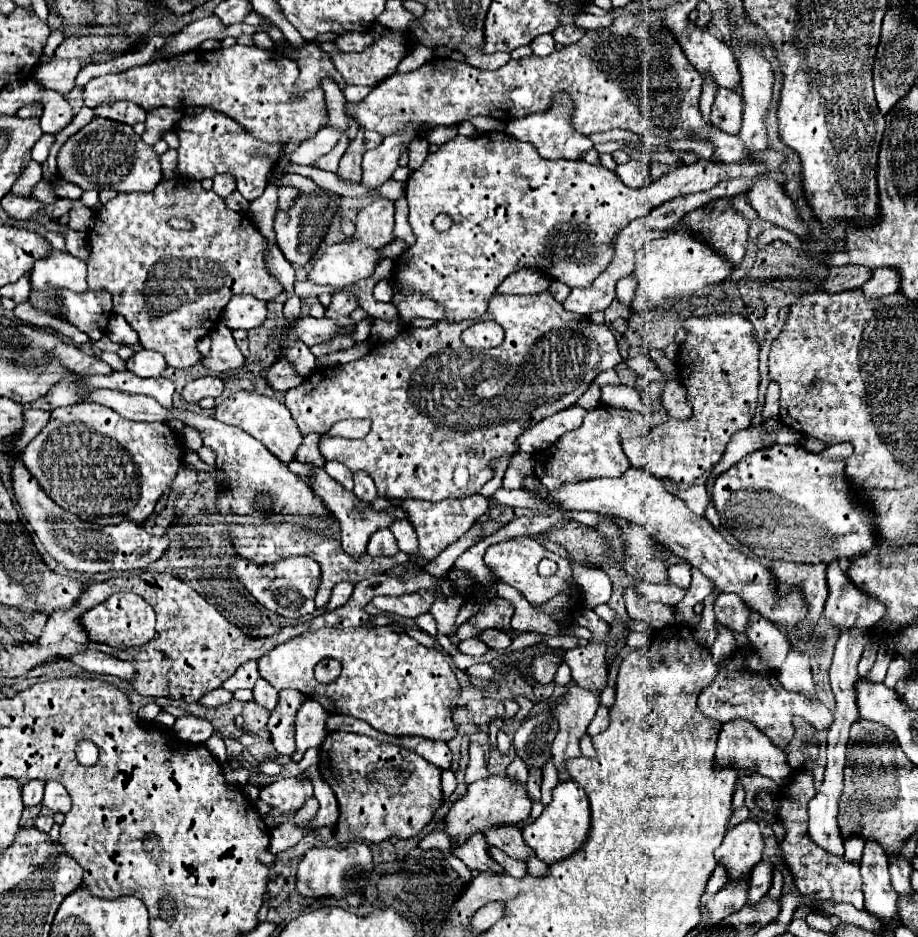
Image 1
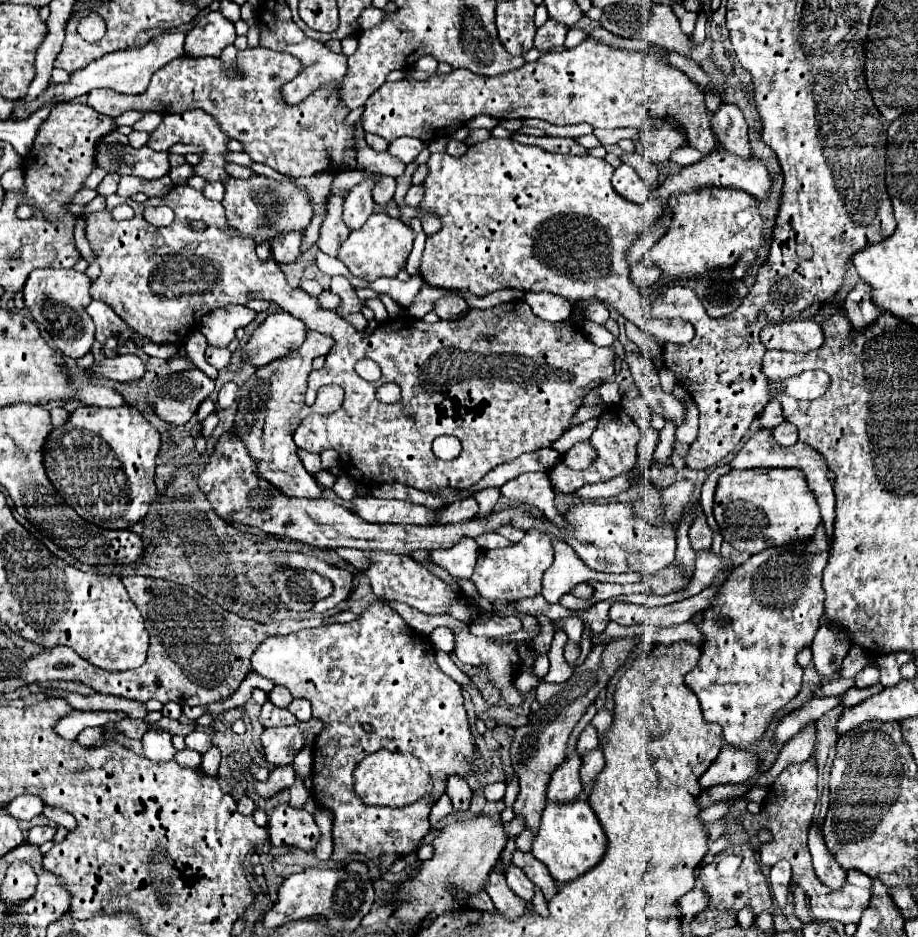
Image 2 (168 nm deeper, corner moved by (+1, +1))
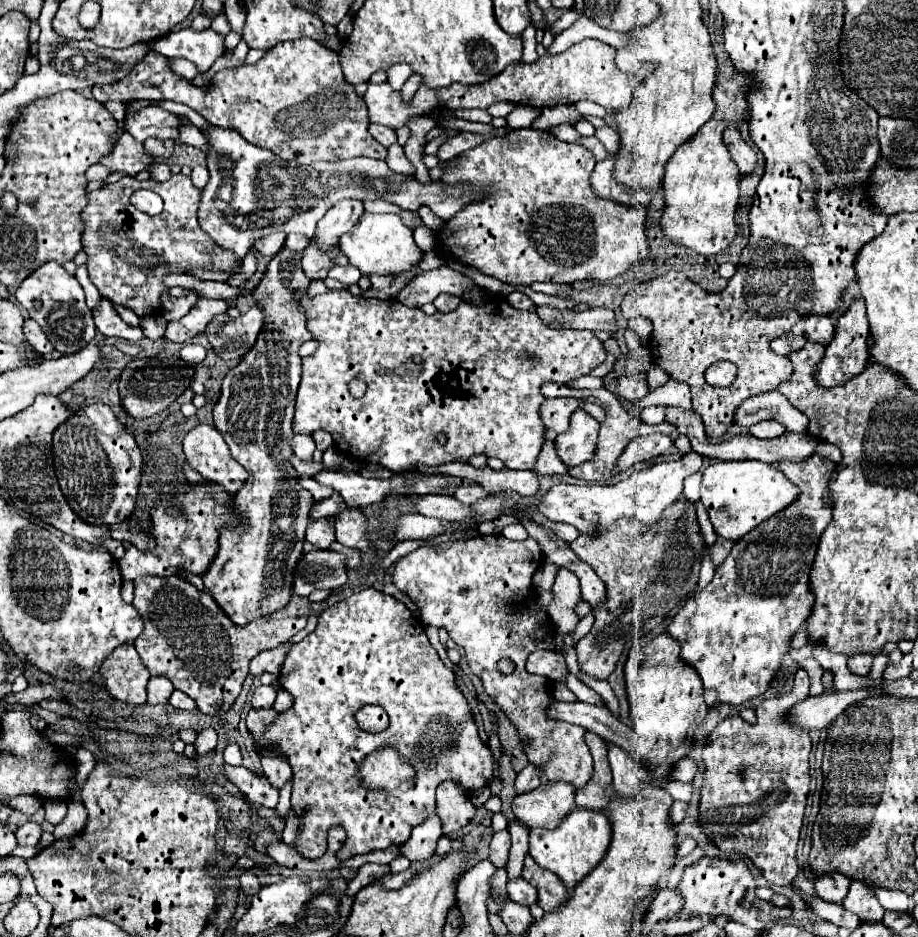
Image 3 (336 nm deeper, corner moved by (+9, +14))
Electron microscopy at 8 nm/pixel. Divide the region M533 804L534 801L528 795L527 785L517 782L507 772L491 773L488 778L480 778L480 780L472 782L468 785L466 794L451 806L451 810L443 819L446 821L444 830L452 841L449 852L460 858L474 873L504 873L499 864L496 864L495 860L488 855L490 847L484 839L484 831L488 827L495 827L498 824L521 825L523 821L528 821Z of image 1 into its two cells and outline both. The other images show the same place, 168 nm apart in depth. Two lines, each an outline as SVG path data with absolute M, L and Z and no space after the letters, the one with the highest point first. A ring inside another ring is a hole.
M507 772L503 774L490 774L488 778L480 778L468 785L466 794L459 798L447 816L444 830L450 837L452 843L460 843L471 835L472 832L486 831L488 827L495 827L498 824L521 825L528 821L534 801L528 795L527 785L517 782Z
M472 832L467 839L460 843L452 843L449 852L460 858L468 869L474 873L495 872L504 873L495 860L488 855L489 844L484 839L484 833Z

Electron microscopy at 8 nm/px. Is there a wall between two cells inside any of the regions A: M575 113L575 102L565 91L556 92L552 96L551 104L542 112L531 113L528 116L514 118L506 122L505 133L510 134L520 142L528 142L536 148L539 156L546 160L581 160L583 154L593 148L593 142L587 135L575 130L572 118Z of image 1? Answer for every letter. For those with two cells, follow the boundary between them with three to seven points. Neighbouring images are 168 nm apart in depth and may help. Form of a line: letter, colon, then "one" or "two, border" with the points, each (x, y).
A: one

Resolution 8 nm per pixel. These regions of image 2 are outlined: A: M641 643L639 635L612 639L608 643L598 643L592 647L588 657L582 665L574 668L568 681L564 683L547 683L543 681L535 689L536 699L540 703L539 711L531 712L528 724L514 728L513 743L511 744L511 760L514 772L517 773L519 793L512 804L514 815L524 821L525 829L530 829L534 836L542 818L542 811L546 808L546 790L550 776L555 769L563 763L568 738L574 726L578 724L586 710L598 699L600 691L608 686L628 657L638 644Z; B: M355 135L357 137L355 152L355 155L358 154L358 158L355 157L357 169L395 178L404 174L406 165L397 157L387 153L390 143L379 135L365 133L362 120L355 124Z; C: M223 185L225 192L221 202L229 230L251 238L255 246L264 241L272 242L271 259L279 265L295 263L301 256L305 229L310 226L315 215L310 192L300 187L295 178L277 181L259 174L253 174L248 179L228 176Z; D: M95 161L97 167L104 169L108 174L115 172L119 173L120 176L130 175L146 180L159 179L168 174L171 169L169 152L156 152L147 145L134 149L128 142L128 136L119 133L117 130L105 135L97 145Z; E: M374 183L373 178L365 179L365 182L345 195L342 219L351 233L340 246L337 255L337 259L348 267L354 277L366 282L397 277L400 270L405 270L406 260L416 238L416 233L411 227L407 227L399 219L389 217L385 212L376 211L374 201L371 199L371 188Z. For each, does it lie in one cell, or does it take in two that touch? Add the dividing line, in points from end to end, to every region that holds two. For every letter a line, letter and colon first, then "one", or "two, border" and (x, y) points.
A: one
B: two, border (365, 133), (364, 141), (371, 148), (376, 151), (386, 152)
C: two, border (304, 231), (291, 231), (275, 238), (272, 242)
D: one
E: two, border (375, 210), (359, 229), (350, 231)

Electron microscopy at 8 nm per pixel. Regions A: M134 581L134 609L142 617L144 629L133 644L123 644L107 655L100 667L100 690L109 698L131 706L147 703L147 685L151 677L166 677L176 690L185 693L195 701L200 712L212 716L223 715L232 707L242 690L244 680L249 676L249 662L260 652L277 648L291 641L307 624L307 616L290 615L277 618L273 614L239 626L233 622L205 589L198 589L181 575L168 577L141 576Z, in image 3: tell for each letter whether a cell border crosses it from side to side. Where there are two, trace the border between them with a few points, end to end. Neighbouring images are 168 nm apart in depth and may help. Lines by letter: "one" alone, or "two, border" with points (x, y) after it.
A: two, border (133, 644), (141, 663), (150, 677)

